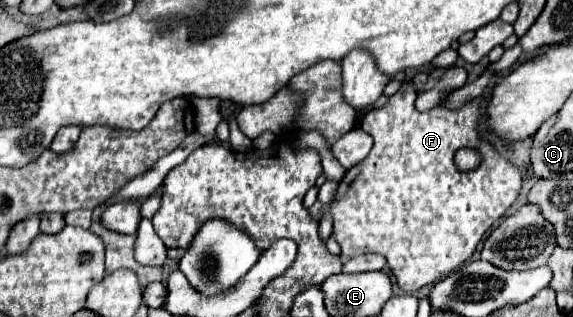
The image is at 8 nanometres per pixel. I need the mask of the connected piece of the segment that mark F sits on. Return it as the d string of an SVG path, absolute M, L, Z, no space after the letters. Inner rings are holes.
M403 85L393 97L389 97L389 103L383 109L369 111L361 119L359 127L373 137L373 149L363 163L345 173L333 201L323 205L317 217L321 219L329 215L333 219L333 237L341 245L341 255L383 255L397 279L397 285L407 293L433 285L439 277L445 277L471 259L485 231L515 203L523 185L523 169L509 157L503 157L491 143L481 139L477 129L481 117L481 97L475 97L457 109L441 105L425 113L415 109L415 99L417 93L413 87ZM461 147L483 151L483 163L475 171L463 173L455 167L453 155Z

